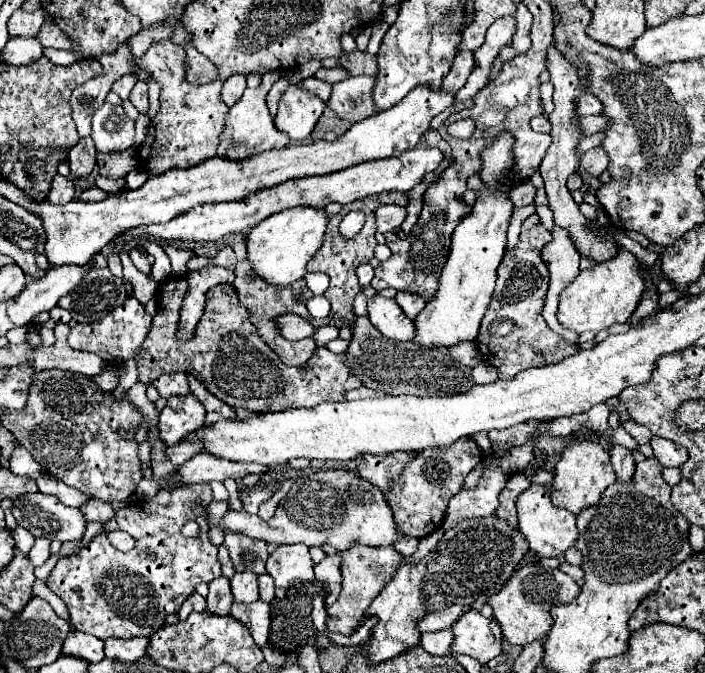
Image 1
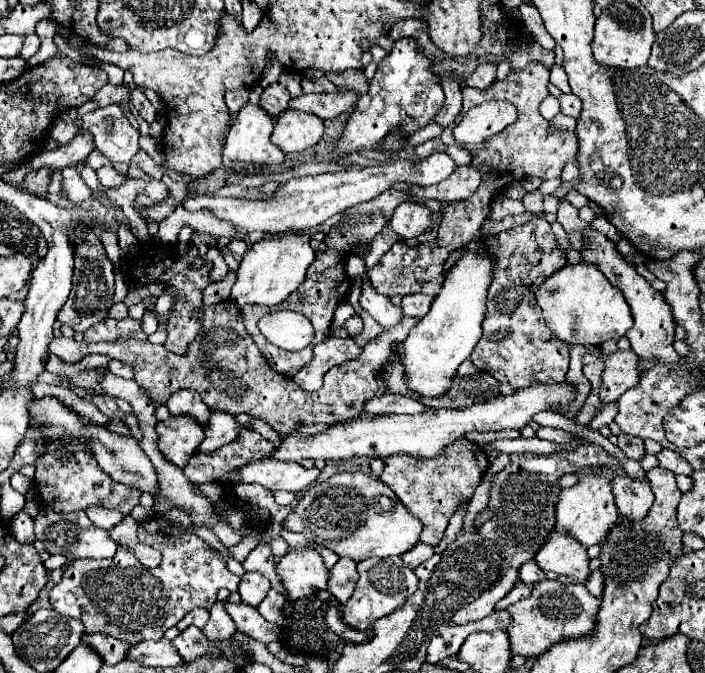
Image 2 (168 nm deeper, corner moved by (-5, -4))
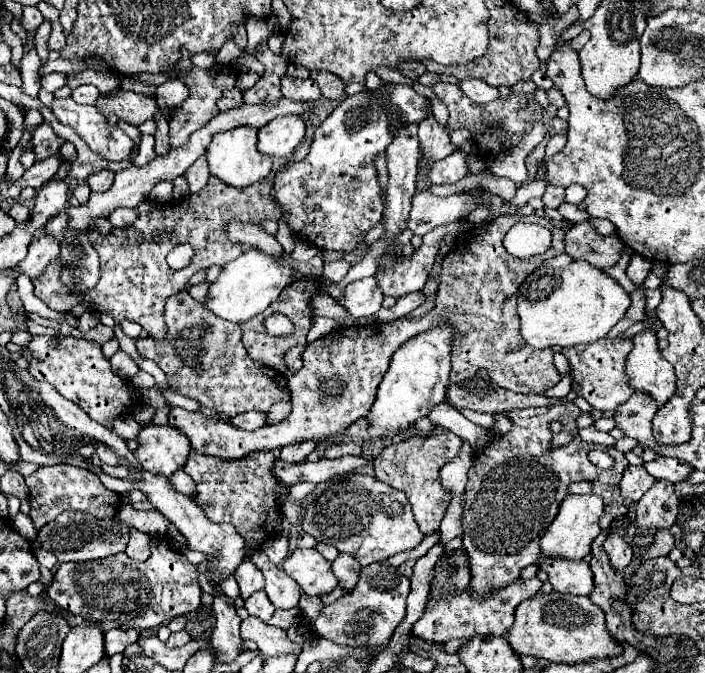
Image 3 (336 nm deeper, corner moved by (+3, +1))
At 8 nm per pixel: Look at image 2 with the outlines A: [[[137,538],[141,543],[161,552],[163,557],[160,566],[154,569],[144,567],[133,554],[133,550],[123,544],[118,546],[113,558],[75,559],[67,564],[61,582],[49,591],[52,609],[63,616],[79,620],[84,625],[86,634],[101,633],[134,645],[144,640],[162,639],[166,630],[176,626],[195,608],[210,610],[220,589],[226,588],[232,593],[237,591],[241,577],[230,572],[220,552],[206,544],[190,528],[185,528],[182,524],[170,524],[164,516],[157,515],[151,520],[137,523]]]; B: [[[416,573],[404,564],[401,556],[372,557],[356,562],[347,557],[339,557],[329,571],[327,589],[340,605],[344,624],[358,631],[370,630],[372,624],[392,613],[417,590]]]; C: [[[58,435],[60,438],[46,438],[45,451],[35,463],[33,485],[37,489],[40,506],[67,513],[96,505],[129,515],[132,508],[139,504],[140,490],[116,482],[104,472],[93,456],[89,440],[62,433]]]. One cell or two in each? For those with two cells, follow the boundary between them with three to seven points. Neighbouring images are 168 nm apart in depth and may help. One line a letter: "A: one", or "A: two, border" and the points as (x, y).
A: one
B: two, border (357, 562), (357, 579), (353, 591), (340, 606)
C: one

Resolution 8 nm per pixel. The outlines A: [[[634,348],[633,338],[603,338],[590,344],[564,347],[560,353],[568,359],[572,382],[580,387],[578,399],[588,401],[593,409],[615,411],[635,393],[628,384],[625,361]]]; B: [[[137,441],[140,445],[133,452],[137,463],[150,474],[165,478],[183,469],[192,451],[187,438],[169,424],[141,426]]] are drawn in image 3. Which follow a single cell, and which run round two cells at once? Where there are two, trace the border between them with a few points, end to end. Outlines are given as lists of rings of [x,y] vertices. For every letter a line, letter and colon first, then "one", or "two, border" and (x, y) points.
A: one
B: one

